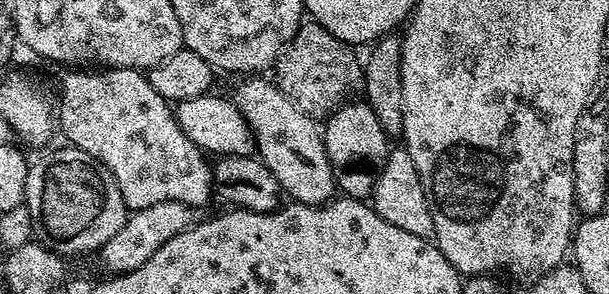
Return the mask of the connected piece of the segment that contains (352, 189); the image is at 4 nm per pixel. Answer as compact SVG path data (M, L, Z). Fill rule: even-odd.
M365 100L349 101L339 104L325 118L321 126L322 138L334 172L335 186L347 197L366 199L373 194L378 172L386 161L388 138L380 127L380 119L372 115L372 107Z

